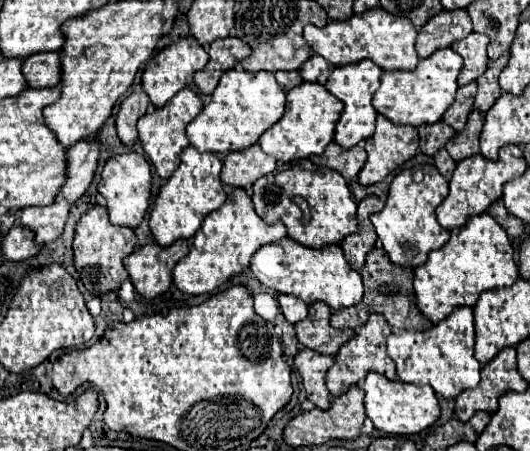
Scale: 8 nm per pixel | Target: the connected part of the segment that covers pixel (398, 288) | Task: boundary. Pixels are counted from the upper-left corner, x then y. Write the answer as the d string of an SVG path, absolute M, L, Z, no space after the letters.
M372 248L366 256L366 264L362 268L362 282L364 282L364 298L354 308L342 308L342 312L334 312L330 324L334 328L358 328L362 326L372 312L382 314L390 326L394 328L408 328L408 330L428 330L432 322L416 308L410 270L390 262L382 248Z

